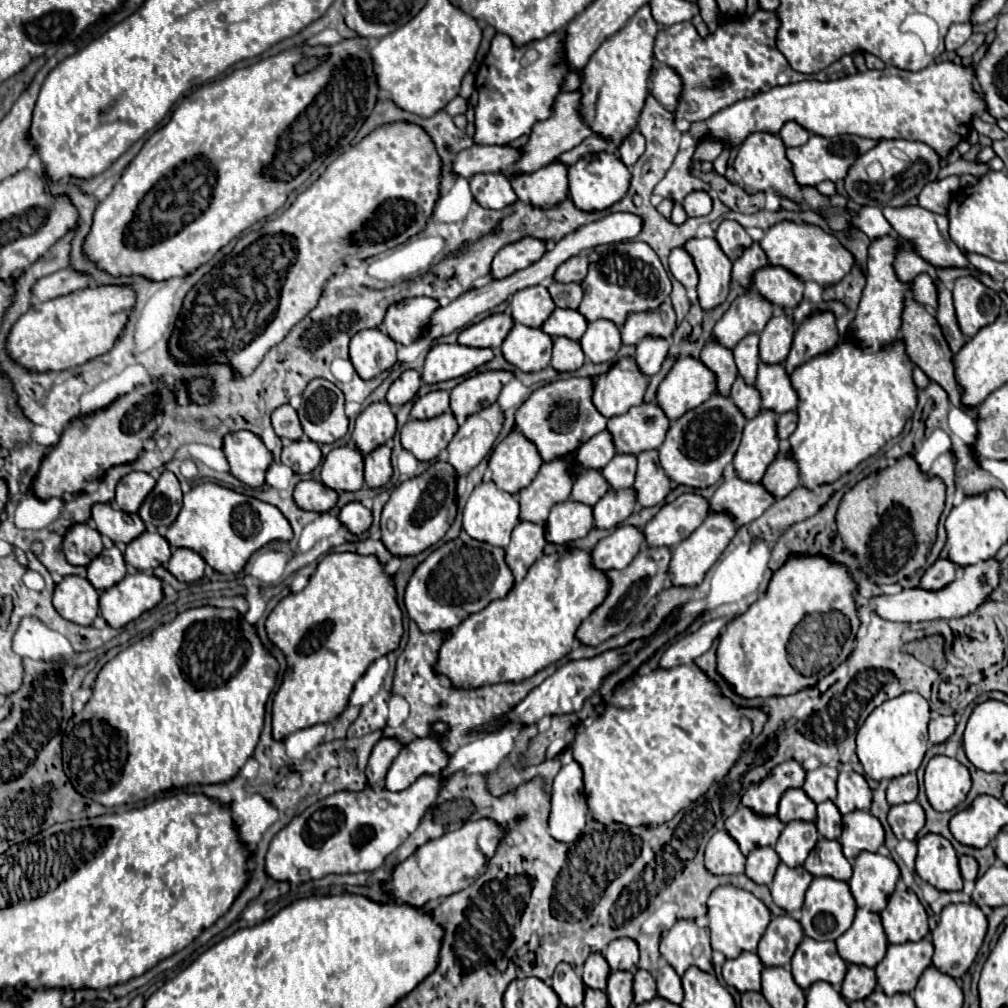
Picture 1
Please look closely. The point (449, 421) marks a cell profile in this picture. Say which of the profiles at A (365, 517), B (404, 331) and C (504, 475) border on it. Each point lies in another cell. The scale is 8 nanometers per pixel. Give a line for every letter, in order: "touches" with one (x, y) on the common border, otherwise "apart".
A: apart
B: apart
C: apart

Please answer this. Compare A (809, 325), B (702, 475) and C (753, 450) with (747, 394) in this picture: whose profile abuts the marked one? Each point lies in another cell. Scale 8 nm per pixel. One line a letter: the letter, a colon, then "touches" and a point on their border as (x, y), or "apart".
A: apart
B: touches (737, 406)
C: touches (754, 415)

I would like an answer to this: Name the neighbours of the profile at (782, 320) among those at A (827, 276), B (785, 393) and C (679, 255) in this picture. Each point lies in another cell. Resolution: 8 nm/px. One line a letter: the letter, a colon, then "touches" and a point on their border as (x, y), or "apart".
A: apart
B: touches (771, 363)
C: apart

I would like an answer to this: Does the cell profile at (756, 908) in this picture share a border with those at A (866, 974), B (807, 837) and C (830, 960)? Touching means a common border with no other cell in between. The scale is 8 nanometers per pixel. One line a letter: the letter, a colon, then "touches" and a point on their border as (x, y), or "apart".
A: apart
B: apart
C: apart

